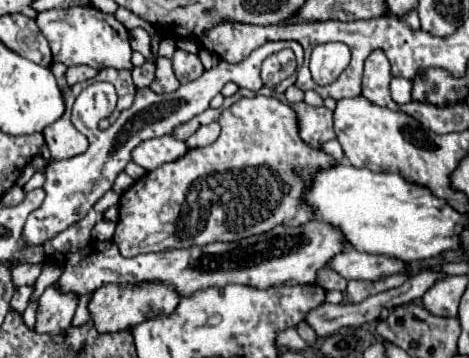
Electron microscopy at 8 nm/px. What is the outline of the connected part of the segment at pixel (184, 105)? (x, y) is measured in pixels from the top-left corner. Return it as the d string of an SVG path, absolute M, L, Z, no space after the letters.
M270 40L270 42L262 44L260 48L256 48L248 58L244 58L238 64L230 64L230 62L220 58L218 64L214 68L206 70L198 80L182 84L178 90L174 90L170 94L154 94L150 88L138 90L136 98L134 98L134 104L128 110L124 110L120 114L120 118L106 130L100 130L98 126L82 126L90 146L84 154L78 154L78 156L72 156L72 158L66 158L66 160L52 160L46 166L46 170L44 170L46 172L46 182L44 182L46 198L40 204L40 208L36 208L28 214L28 220L26 220L24 230L22 230L24 244L26 246L42 246L44 242L52 240L56 234L66 230L68 226L82 220L88 214L88 210L92 208L92 204L96 204L112 188L116 176L128 164L132 148L136 144L140 144L140 140L166 136L178 124L188 122L196 114L202 114L208 108L210 100L224 88L224 84L234 82L240 88L248 88L248 90L256 92L262 84L260 82L260 66L262 66L264 58L268 58L270 54L274 54L282 48L294 50L298 66L302 66L304 50L298 42L294 42L294 40L272 42Z

